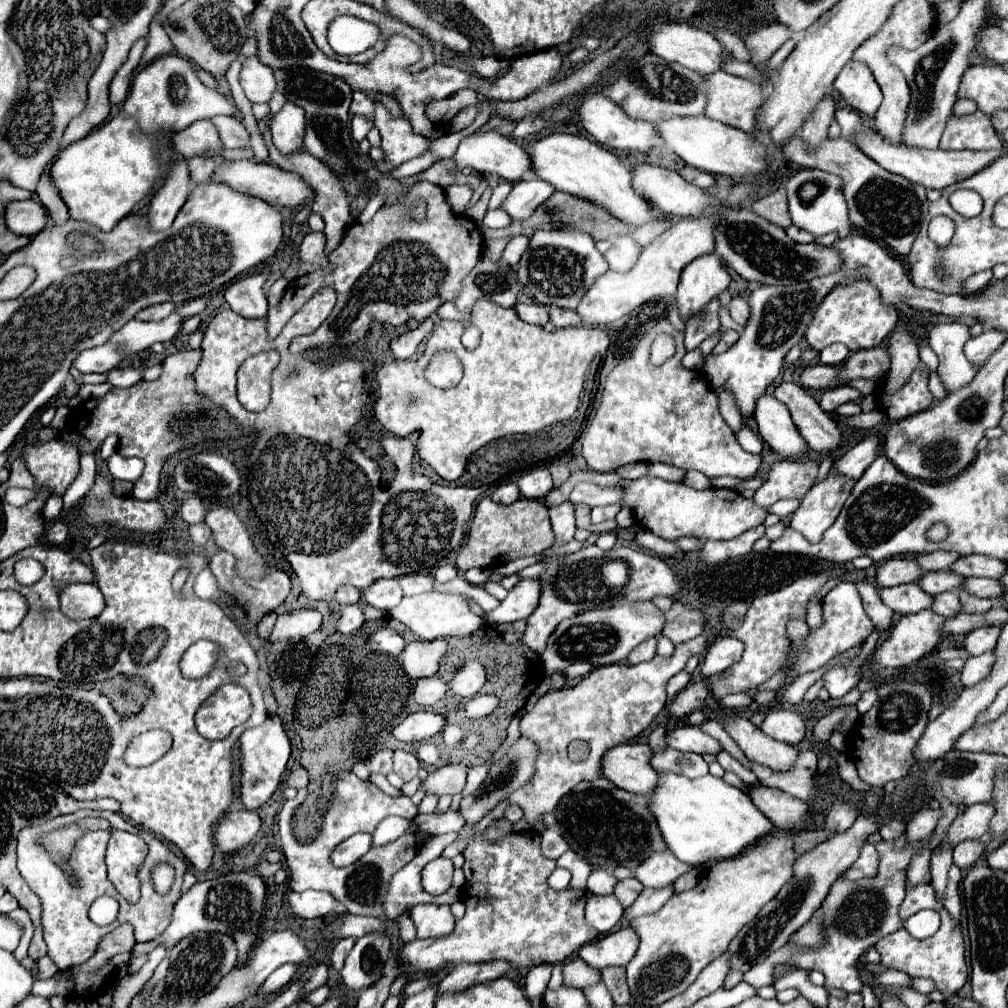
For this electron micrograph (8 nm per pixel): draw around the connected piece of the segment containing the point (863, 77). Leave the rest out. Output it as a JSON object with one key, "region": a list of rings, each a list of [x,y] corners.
{"region":[[[849,61],[843,71],[839,73],[839,77],[835,79],[833,87],[841,93],[841,97],[845,99],[845,103],[867,115],[867,117],[875,117],[875,111],[879,109],[883,97],[881,97],[881,89],[875,81],[875,77],[871,75],[871,71],[865,65],[857,65],[857,61]]]}

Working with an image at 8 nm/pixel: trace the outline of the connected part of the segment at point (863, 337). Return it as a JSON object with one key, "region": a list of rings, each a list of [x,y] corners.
{"region":[[[857,279],[853,283],[835,285],[823,297],[823,301],[813,313],[813,319],[805,337],[809,345],[817,351],[821,351],[831,343],[845,343],[851,351],[871,349],[871,347],[877,347],[881,341],[885,341],[887,335],[895,331],[897,321],[899,321],[899,313],[893,307],[883,305],[879,289],[867,279]]]}

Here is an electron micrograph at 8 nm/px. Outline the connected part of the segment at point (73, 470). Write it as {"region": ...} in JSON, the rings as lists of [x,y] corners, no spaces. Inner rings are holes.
{"region":[[[51,439],[51,441],[45,441],[45,443],[37,441],[31,447],[23,449],[21,459],[23,459],[27,471],[33,475],[35,487],[33,489],[7,491],[7,503],[15,505],[15,507],[21,507],[21,505],[29,503],[31,499],[35,499],[41,489],[47,489],[51,495],[63,495],[81,471],[81,467],[79,467],[79,447],[73,445],[73,443],[67,443],[63,439]]]}

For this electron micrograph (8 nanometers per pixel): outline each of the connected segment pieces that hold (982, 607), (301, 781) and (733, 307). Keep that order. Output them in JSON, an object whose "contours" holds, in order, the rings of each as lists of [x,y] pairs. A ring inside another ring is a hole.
{"contours":[[[[959,591],[959,599],[965,613],[987,613],[987,609],[993,607],[993,599],[971,597],[969,593],[963,593],[963,591]]],[[[303,767],[295,769],[295,771],[293,771],[291,775],[289,775],[289,779],[287,779],[287,785],[295,787],[295,789],[301,789],[301,787],[307,787],[307,783],[309,783],[309,775],[307,775],[307,771],[305,771]]],[[[735,297],[731,301],[729,313],[731,313],[733,321],[737,321],[739,325],[745,325],[745,321],[749,321],[749,305],[743,299],[739,299],[739,297]]]]}

